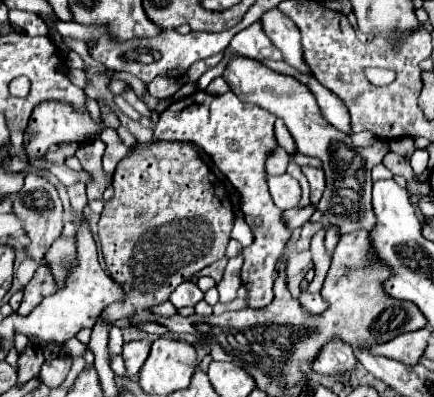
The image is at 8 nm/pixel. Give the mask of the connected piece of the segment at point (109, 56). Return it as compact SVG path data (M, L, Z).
M47 21L47 25L55 27L59 31L59 35L63 35L63 37L73 37L73 39L85 41L89 55L95 61L103 63L107 69L127 71L145 83L151 83L157 75L169 75L173 71L185 73L195 61L207 59L215 53L215 41L211 39L211 33L203 33L203 31L191 31L187 35L181 35L173 29L165 29L155 39L131 39L127 43L109 43L105 29L99 29L99 27L83 27L73 21L69 21L69 23L67 21L57 21L57 23Z

